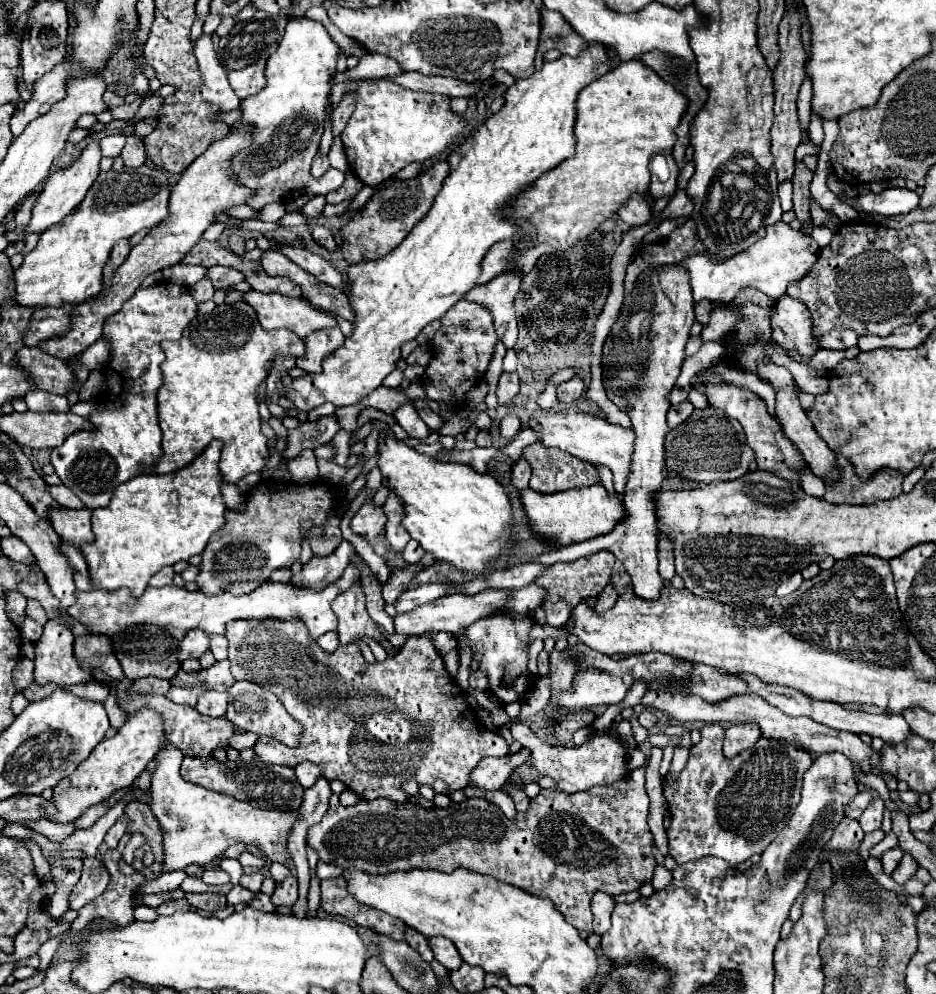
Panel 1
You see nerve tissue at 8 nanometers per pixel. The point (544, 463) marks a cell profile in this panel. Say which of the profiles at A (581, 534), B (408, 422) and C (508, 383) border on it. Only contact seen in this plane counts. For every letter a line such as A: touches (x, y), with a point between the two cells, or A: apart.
A: touches (562, 490)
B: apart
C: apart

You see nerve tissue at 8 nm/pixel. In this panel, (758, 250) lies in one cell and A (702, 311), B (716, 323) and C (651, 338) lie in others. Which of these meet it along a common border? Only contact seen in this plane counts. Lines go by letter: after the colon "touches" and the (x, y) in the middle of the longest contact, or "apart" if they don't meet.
A: touches (704, 300)
B: touches (722, 303)
C: touches (688, 282)

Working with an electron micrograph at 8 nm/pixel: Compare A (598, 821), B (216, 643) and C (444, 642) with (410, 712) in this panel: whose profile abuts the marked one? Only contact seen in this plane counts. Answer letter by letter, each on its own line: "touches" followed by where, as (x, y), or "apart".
A: touches (384, 798)
B: touches (228, 646)
C: touches (433, 645)

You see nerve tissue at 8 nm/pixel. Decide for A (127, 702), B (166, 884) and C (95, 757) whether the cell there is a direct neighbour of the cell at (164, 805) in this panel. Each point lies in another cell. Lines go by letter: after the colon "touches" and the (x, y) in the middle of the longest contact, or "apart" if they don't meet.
A: touches (175, 747)
B: touches (174, 870)
C: touches (161, 749)

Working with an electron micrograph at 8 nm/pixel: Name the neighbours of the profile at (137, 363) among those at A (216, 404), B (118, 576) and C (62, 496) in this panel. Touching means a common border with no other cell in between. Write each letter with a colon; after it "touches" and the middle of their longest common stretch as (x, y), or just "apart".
A: touches (162, 384)
B: touches (118, 487)
C: touches (75, 494)

